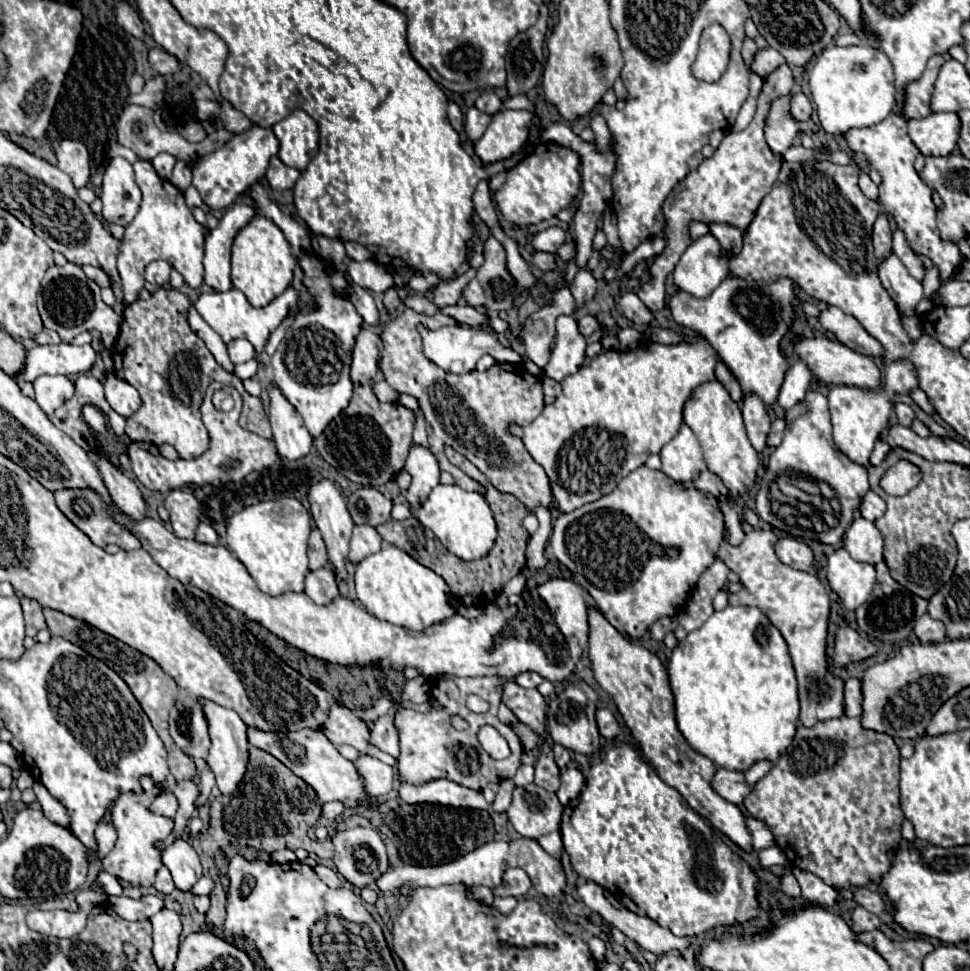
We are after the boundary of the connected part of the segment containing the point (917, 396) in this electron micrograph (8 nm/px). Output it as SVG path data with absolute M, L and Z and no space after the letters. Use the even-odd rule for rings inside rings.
M914 390L914 394L910 394L910 396L912 396L912 400L914 400L926 414L930 414L930 416L936 414L936 410L932 408L932 404L928 402L928 398L926 398L926 394L924 394L922 390Z

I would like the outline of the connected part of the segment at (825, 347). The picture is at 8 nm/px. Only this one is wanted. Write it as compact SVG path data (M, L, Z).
M808 338L808 340L794 340L796 354L808 364L814 376L824 384L846 384L846 386L860 386L860 388L878 388L880 386L880 366L866 354L850 350L840 342L832 342L828 338Z

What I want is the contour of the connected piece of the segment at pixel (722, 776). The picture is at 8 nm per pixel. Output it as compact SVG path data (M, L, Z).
M718 768L714 780L712 780L712 788L728 802L732 804L742 804L742 800L752 792L752 786L746 784L744 772L736 772L736 770L726 770L726 768Z

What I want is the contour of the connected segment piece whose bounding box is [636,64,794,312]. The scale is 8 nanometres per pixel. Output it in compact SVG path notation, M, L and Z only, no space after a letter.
M782 64L778 70L774 70L762 86L760 98L758 98L758 112L750 126L742 132L728 132L720 146L716 148L712 158L706 158L698 166L698 174L688 174L682 182L676 184L672 194L668 196L664 204L664 216L666 216L666 250L656 256L650 262L650 274L652 280L650 284L642 284L638 288L638 298L652 310L660 312L664 310L664 280L666 276L674 270L678 258L682 256L682 250L690 244L690 234L688 234L688 222L690 220L700 220L700 222L728 222L738 226L740 230L746 230L750 224L750 218L754 218L754 210L758 208L758 202L770 192L772 184L776 182L778 170L780 170L780 160L772 154L770 146L764 140L764 120L768 114L770 100L782 94L788 94L792 90L794 76L788 64Z

